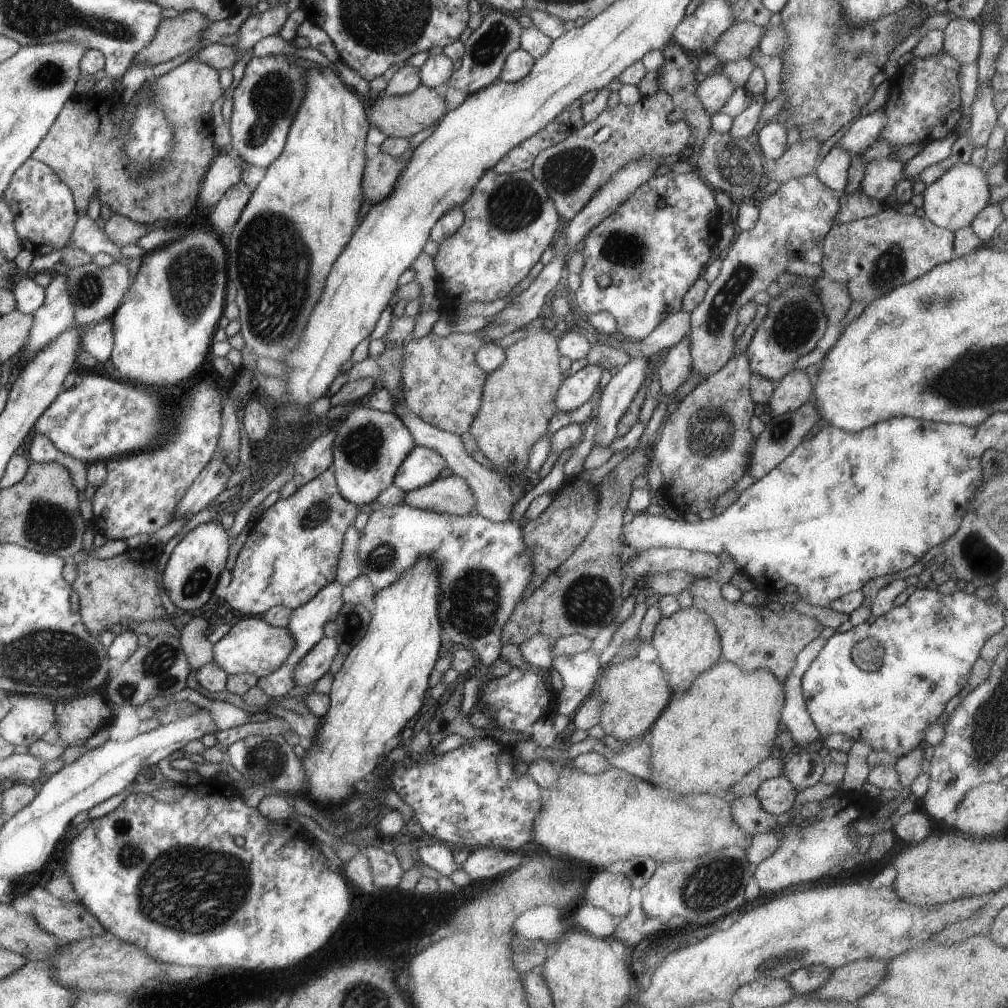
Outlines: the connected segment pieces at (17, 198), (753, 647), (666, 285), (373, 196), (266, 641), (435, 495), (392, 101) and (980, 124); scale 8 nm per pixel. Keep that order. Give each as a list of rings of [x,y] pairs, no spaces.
[[[30,157],[18,168],[2,198],[13,210],[15,227],[24,249],[34,256],[42,256],[66,246],[79,216],[77,208],[74,208],[72,189],[50,165]]]
[[[697,578],[688,590],[693,596],[693,605],[700,610],[705,610],[714,621],[721,640],[722,661],[734,663],[744,672],[752,672],[758,669],[768,669],[777,679],[784,684],[791,668],[795,665],[796,657],[803,648],[808,646],[815,638],[820,637],[824,626],[818,619],[809,617],[796,609],[781,610],[778,612],[769,610],[765,605],[746,605],[742,600],[730,602],[721,593],[721,586],[710,578]]]
[[[698,170],[686,174],[668,171],[645,182],[616,212],[590,229],[581,240],[584,266],[580,273],[581,284],[574,291],[580,314],[588,316],[608,311],[617,322],[620,334],[641,341],[665,318],[682,310],[684,295],[704,273],[720,240],[725,216],[716,205],[715,195],[716,191],[706,185]]]
[[[412,148],[401,156],[376,152],[372,158],[367,158],[364,167],[364,194],[363,202],[370,199],[373,206],[380,202],[397,183],[398,177],[403,173],[404,167],[409,163]]]
[[[243,617],[235,622],[226,636],[213,644],[213,660],[229,675],[251,674],[260,678],[276,672],[296,646],[297,641],[288,628],[272,626],[262,617]]]
[[[458,475],[440,478],[432,484],[406,493],[402,503],[424,510],[470,515],[476,510],[476,497],[469,484]]]
[[[420,85],[414,92],[404,96],[384,95],[374,102],[374,106],[368,112],[369,122],[372,127],[378,127],[386,136],[411,137],[416,132],[425,128],[432,128],[446,113],[445,95],[440,94],[438,89]]]
[[[990,83],[978,85],[974,102],[970,105],[971,125],[968,134],[976,147],[986,145],[992,129],[997,125],[999,112],[994,107],[995,90]]]

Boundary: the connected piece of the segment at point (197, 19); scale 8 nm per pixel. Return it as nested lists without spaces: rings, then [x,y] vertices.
[[[199,10],[184,11],[175,19],[164,19],[153,42],[137,54],[134,64],[143,62],[152,68],[200,46],[202,31],[210,23],[209,17]]]

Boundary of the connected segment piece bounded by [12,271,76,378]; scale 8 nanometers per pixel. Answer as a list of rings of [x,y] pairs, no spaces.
[[[66,271],[62,274],[57,274],[54,276],[50,284],[45,288],[45,301],[44,304],[33,314],[33,323],[29,332],[29,337],[25,342],[25,347],[23,348],[23,352],[21,356],[16,358],[16,370],[14,372],[14,376],[17,373],[17,370],[22,368],[25,365],[25,362],[30,357],[35,357],[37,352],[43,351],[43,348],[46,348],[51,342],[54,342],[56,338],[60,336],[60,334],[64,333],[67,328],[75,324],[75,304],[70,294],[68,285],[67,285],[67,274]]]

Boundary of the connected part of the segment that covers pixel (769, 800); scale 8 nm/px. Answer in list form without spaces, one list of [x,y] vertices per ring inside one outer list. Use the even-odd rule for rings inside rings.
[[[785,775],[765,780],[755,795],[761,802],[762,808],[777,817],[794,808],[798,802],[795,786]]]

